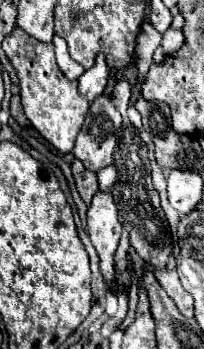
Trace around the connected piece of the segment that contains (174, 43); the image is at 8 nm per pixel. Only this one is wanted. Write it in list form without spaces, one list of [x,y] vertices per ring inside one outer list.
[[[168,30],[164,36],[162,36],[162,50],[164,54],[172,54],[176,52],[184,42],[184,36],[180,30]]]

